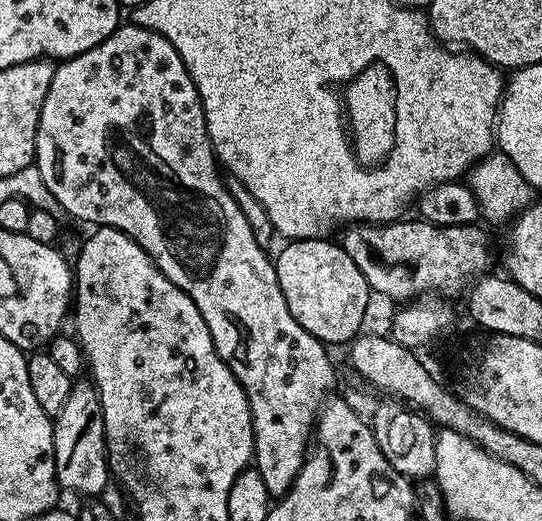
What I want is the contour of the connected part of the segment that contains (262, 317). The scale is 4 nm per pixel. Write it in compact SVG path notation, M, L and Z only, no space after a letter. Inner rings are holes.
M122 24L112 32L112 36L105 38L96 48L75 58L65 59L55 69L52 84L48 88L48 96L44 96L44 108L40 108L34 162L40 176L44 176L44 184L48 184L48 192L56 196L56 200L67 215L70 213L72 217L79 218L82 222L94 222L90 224L95 227L114 226L132 240L136 240L136 244L140 244L140 248L148 252L148 256L157 264L160 272L164 272L164 276L168 276L168 280L172 280L172 284L176 284L176 288L183 290L196 304L196 308L200 308L200 316L204 316L204 324L208 324L208 332L212 336L220 360L228 364L232 376L240 380L248 396L254 429L253 461L260 476L264 476L264 488L268 488L270 497L274 500L290 493L290 486L300 472L312 441L318 412L327 401L331 393L329 390L334 386L334 366L326 355L327 347L324 343L304 328L300 328L300 324L296 324L296 316L288 312L288 304L284 300L284 292L280 292L280 284L271 255L266 255L267 251L258 243L256 236L252 236L252 227L244 217L244 212L240 212L240 204L236 204L236 200L230 195L227 179L220 169L220 163L206 131L204 108L196 92L196 84L192 84L192 76L188 76L188 68L184 68L184 60L180 60L176 48L172 48L172 44L168 44L164 36L145 30L143 26Z

